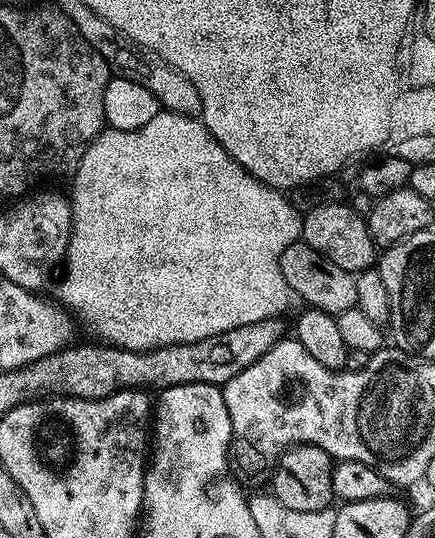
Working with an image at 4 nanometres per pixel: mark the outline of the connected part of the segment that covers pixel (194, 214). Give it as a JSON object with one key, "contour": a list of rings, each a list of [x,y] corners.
{"contour":[[[159,111],[151,121],[147,121],[146,125],[141,126],[137,130],[115,130],[108,128],[102,130],[96,140],[89,144],[88,149],[84,153],[84,157],[77,166],[77,172],[71,176],[71,184],[73,183],[73,195],[71,194],[71,206],[73,209],[73,217],[71,220],[71,230],[69,233],[69,244],[65,250],[63,260],[63,272],[65,276],[61,279],[61,300],[59,300],[62,308],[68,309],[72,314],[77,314],[83,322],[89,326],[89,331],[94,340],[100,341],[102,344],[111,347],[122,347],[127,351],[154,351],[157,347],[167,347],[169,345],[179,345],[180,343],[198,343],[207,337],[215,337],[219,333],[223,333],[227,329],[235,329],[239,325],[251,325],[251,321],[263,321],[264,319],[275,319],[282,314],[281,310],[288,305],[291,300],[291,292],[287,281],[283,281],[283,269],[279,269],[279,261],[283,257],[283,249],[287,249],[287,245],[298,242],[301,239],[301,220],[296,207],[282,192],[275,187],[268,187],[266,183],[259,182],[254,175],[250,174],[245,167],[239,165],[237,161],[217,141],[198,118],[175,114],[166,111]]]}

